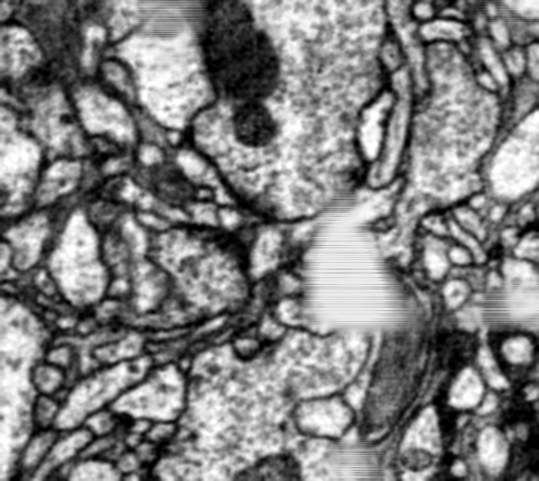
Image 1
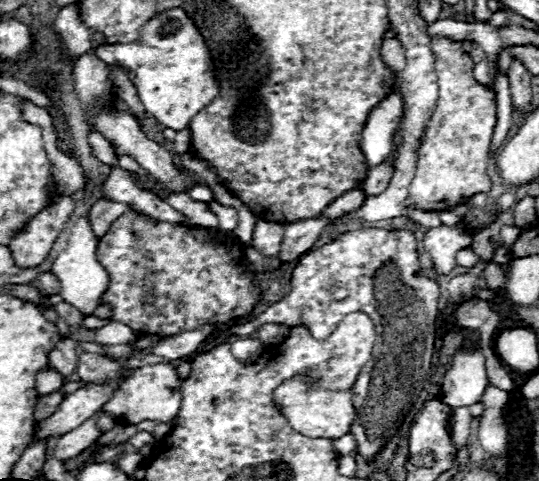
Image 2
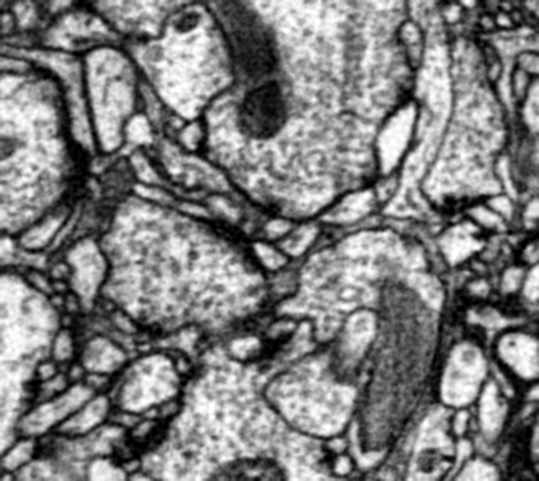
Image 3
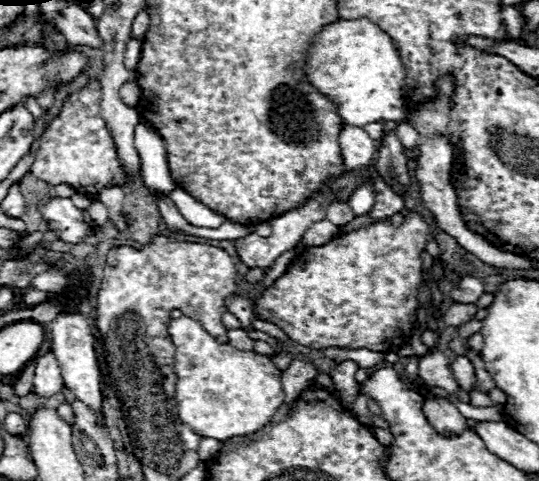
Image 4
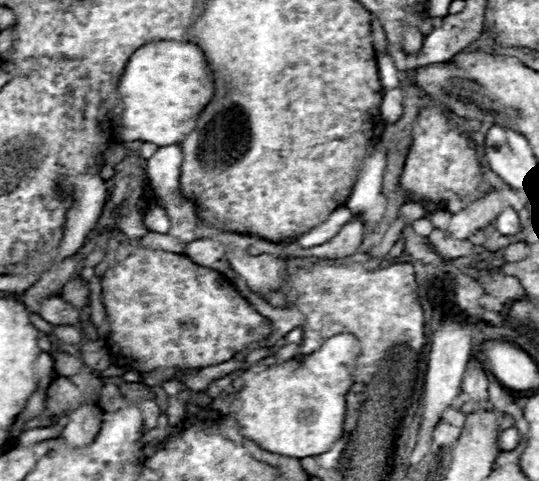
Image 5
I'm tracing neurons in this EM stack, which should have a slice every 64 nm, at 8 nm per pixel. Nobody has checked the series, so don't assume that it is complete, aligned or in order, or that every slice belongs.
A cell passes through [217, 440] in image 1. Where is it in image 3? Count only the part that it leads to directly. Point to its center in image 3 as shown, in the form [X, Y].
[228, 445]

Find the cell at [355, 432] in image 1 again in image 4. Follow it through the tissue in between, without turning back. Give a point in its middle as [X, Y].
[208, 447]

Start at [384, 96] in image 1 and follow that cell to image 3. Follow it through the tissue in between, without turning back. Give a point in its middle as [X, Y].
[394, 139]

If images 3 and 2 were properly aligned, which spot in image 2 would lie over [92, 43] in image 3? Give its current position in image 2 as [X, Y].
[77, 56]

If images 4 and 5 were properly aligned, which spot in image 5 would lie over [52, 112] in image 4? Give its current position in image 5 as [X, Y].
[468, 129]

